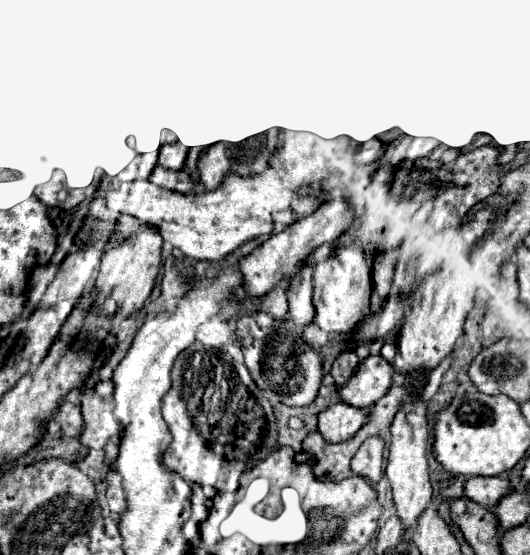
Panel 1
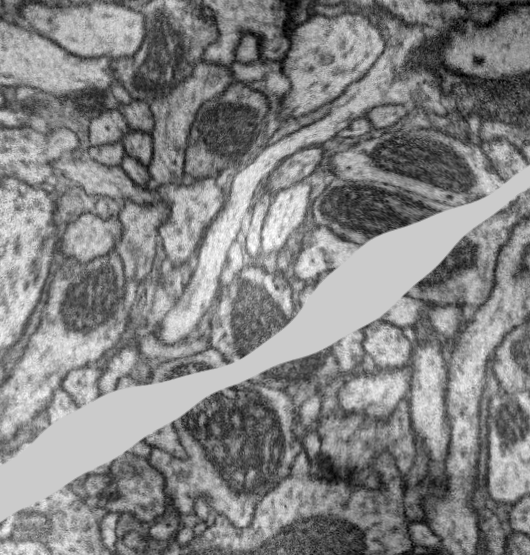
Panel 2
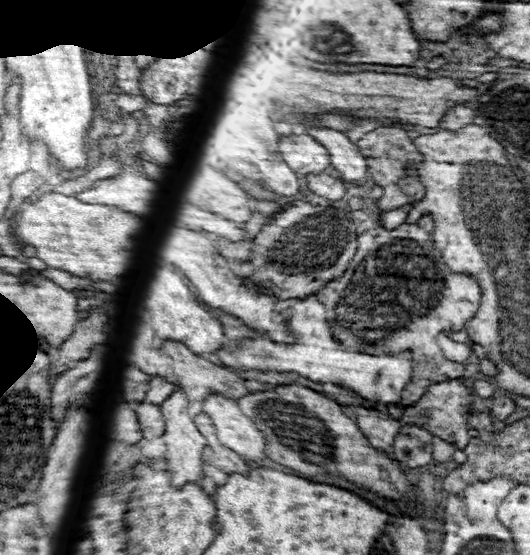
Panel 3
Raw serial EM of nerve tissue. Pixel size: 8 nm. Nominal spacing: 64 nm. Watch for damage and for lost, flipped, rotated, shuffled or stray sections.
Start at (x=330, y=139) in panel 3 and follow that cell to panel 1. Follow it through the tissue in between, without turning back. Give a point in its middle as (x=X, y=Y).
(x=339, y=423)

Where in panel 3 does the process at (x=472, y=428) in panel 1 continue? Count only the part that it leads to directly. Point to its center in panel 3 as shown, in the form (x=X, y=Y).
(x=358, y=21)

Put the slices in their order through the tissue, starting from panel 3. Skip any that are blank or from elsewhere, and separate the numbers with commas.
3, 2, 1

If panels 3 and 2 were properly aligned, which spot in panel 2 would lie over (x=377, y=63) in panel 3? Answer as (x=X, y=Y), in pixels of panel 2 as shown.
(x=493, y=459)

